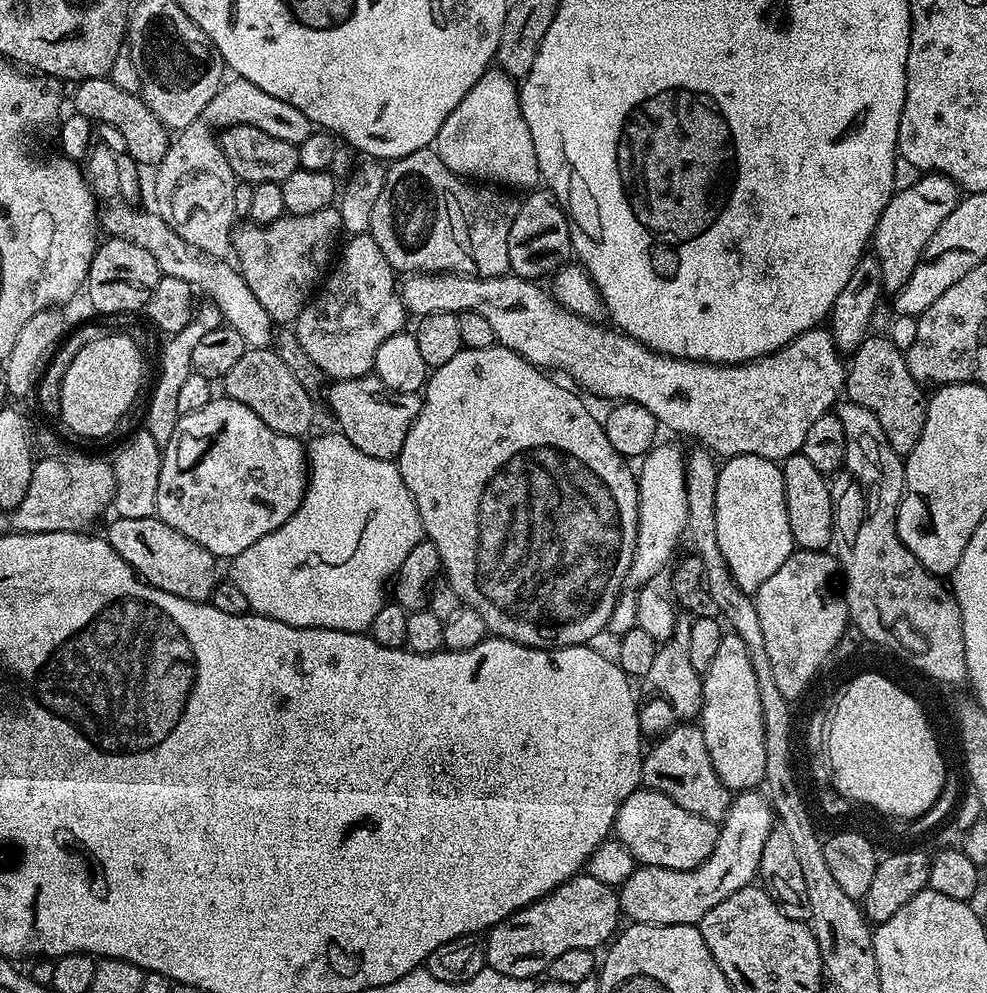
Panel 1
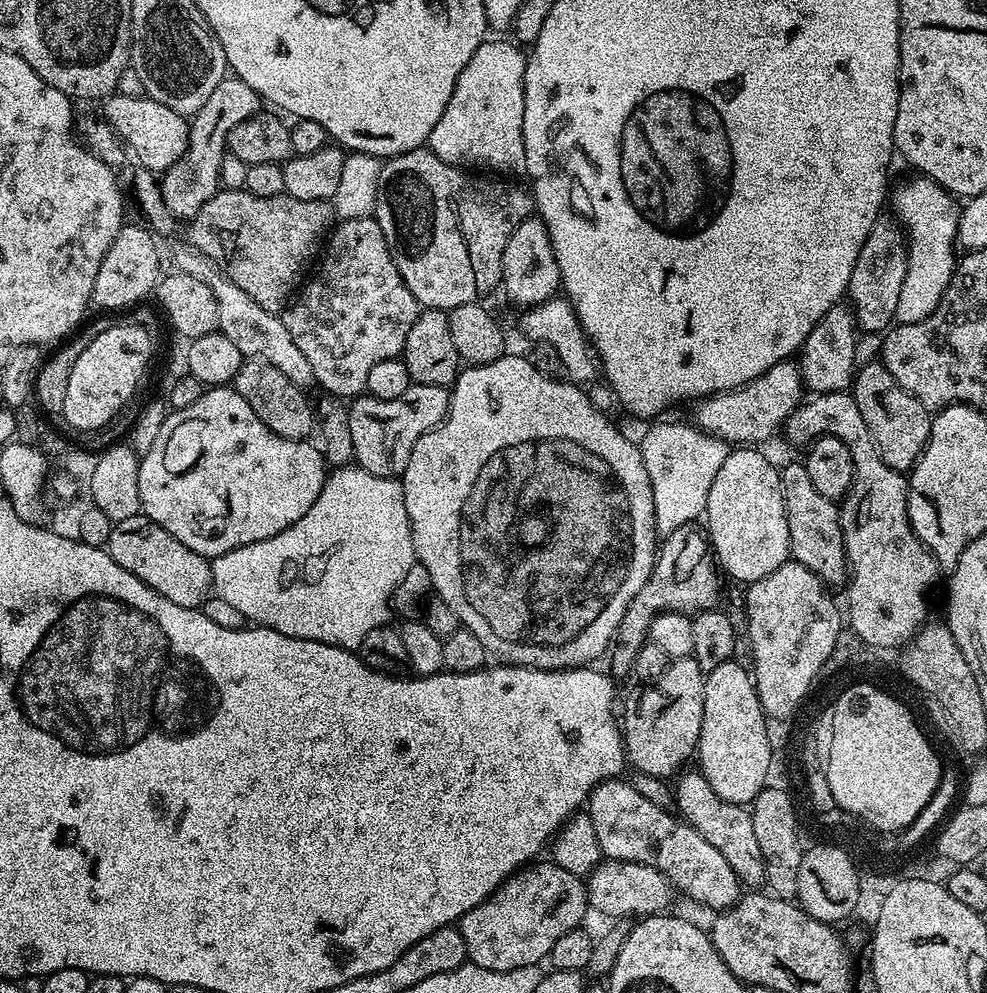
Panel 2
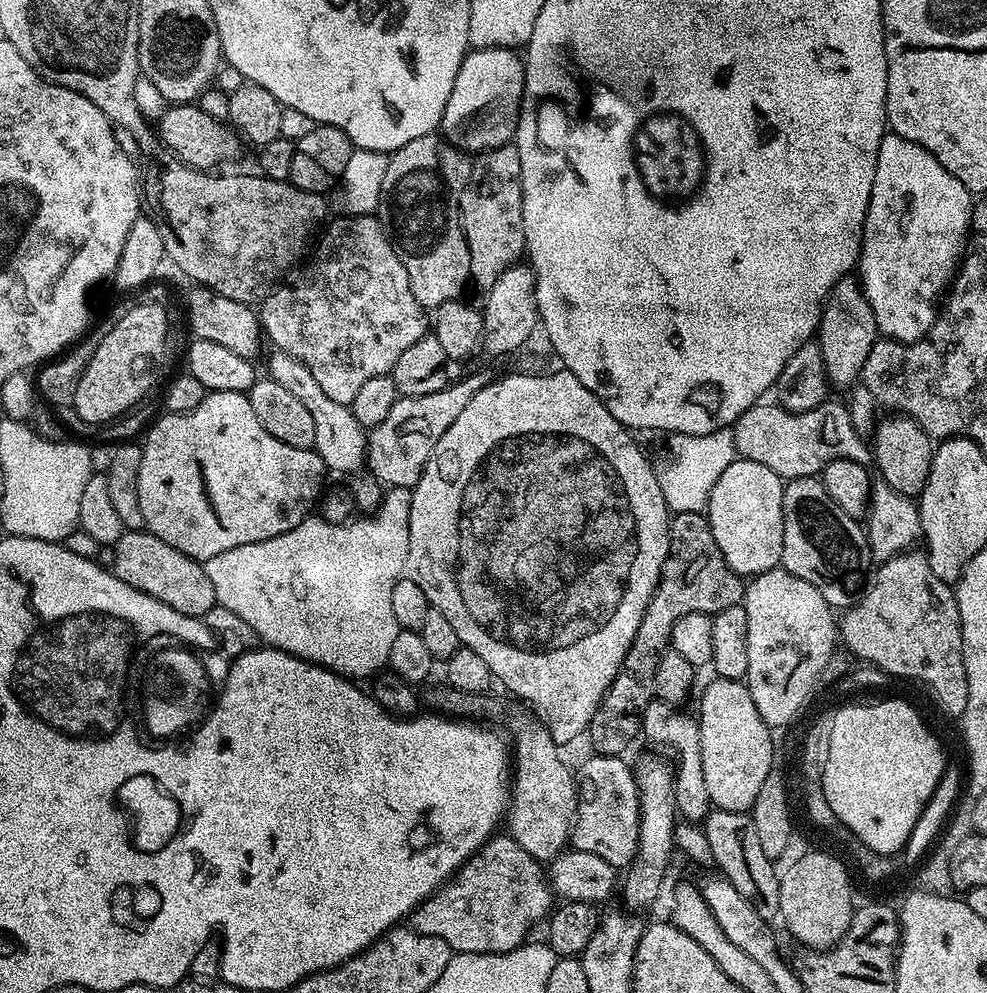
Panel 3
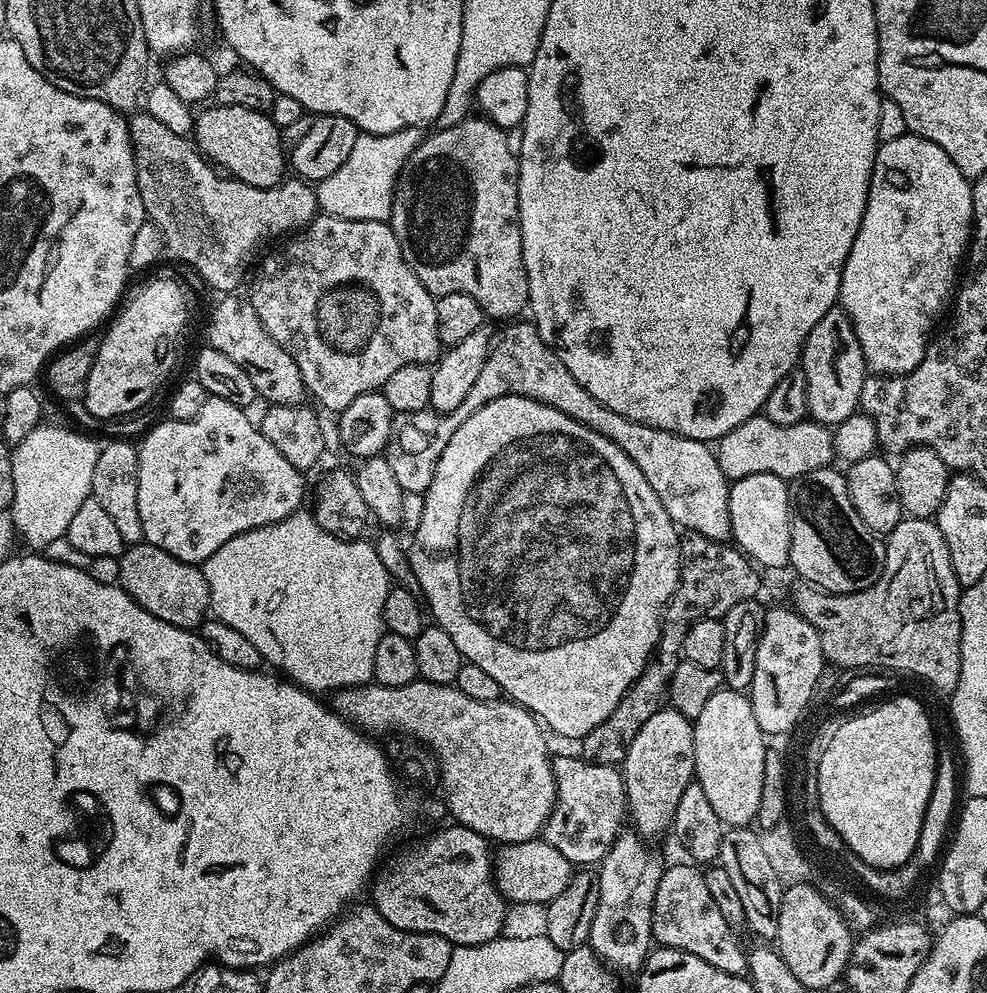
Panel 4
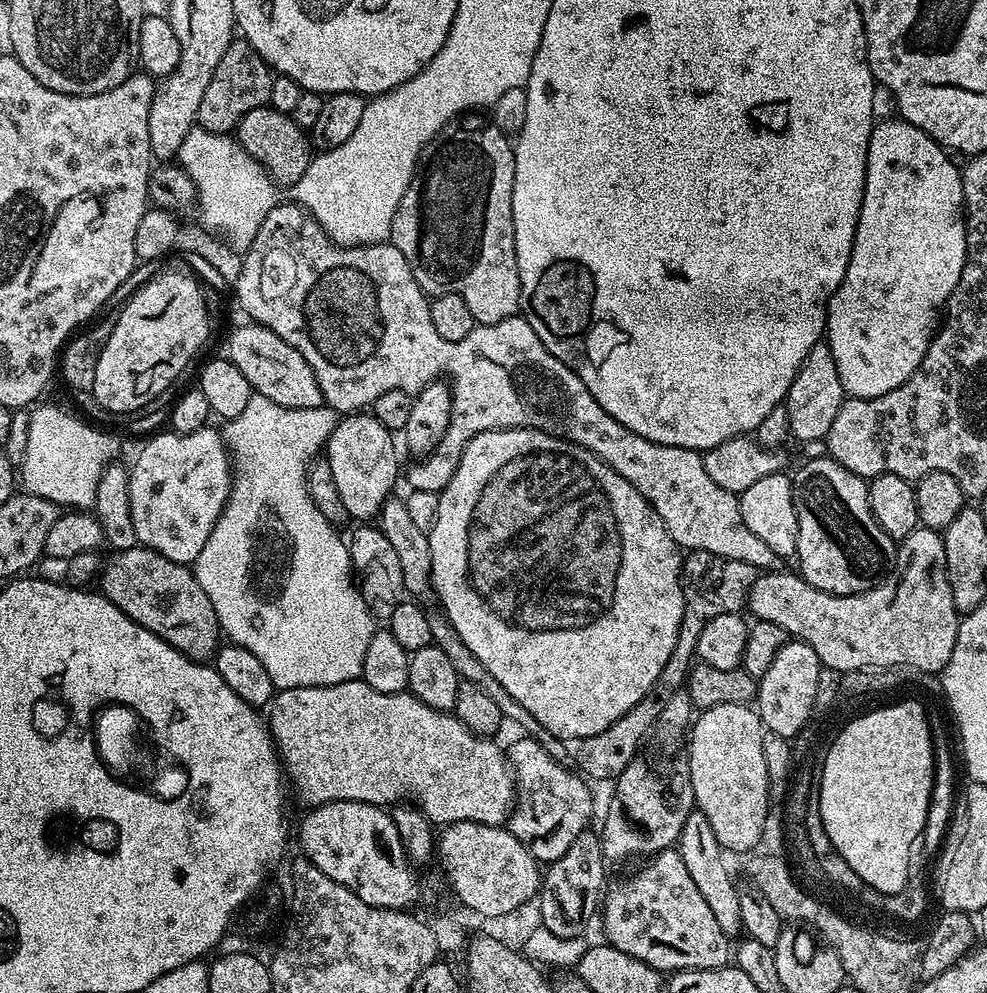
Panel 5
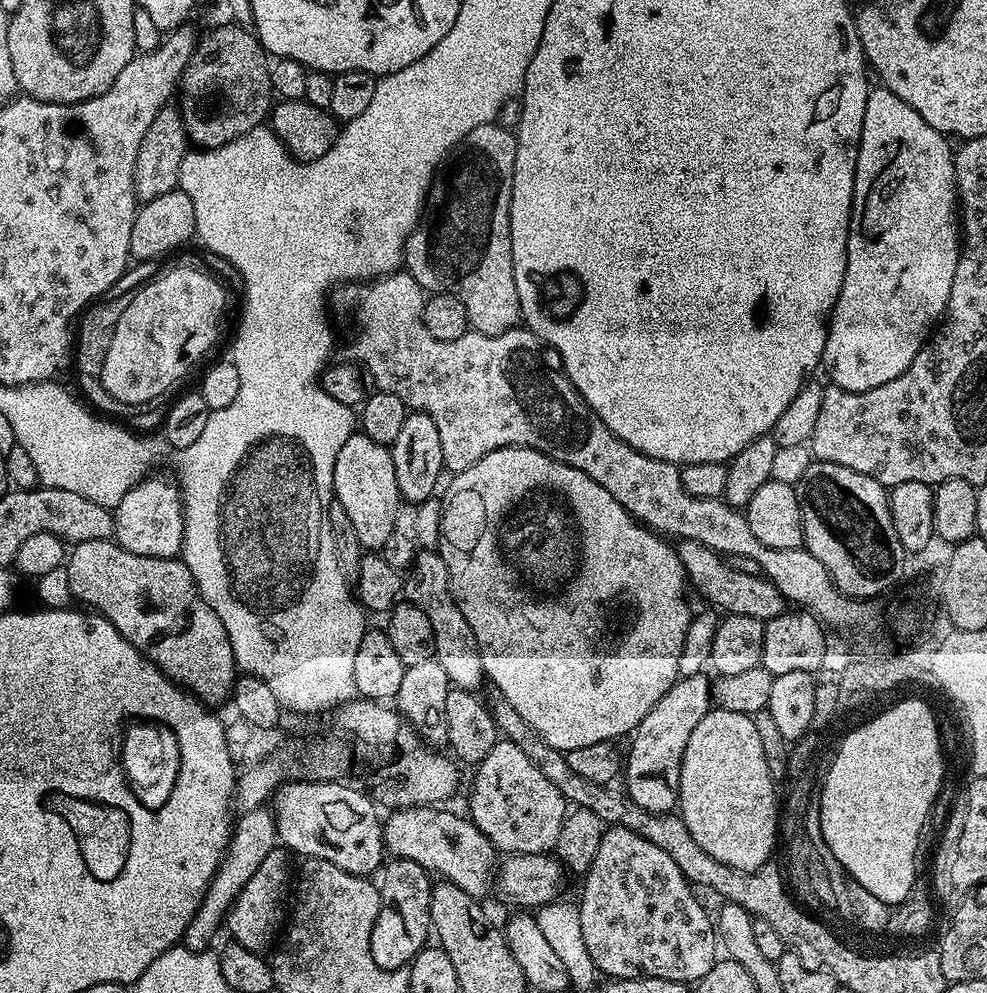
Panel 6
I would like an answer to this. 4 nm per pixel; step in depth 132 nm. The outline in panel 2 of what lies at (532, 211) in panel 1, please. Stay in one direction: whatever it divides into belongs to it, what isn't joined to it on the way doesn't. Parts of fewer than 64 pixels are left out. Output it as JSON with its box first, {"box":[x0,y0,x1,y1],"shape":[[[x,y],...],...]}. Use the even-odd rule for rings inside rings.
{"box":[500,215,561,310],"shape":[[[539,215],[526,217],[510,234],[510,242],[506,242],[506,250],[502,250],[502,270],[500,271],[502,292],[509,296],[520,310],[527,310],[553,299],[561,291],[560,271],[558,262],[554,258],[552,243],[544,221]]]}

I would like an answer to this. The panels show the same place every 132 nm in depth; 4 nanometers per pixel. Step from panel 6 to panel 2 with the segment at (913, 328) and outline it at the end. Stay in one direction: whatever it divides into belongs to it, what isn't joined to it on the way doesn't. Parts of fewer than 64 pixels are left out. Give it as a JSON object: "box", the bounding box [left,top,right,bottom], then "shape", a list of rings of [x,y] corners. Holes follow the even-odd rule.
{"box":[890,174,960,324],"shape":[[[919,174],[913,177],[913,180],[902,181],[897,188],[895,185],[890,192],[891,211],[908,241],[908,269],[896,311],[896,320],[901,324],[917,324],[934,314],[958,263],[956,231],[960,208],[957,201],[938,182]]]}

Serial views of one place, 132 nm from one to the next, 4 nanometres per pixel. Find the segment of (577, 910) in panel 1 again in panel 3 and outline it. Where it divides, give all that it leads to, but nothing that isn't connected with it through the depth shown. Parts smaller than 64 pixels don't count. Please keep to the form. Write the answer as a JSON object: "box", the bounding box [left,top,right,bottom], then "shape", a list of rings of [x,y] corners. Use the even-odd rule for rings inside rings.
{"box":[410,834,554,953],"shape":[[[497,834],[459,868],[453,879],[442,885],[426,902],[418,905],[410,917],[410,924],[415,931],[442,938],[442,942],[452,947],[453,953],[509,952],[525,943],[529,939],[528,931],[553,911],[552,900],[554,893],[541,861],[526,854],[526,850],[522,850],[522,846],[518,846],[518,842],[514,842],[511,836]]]}

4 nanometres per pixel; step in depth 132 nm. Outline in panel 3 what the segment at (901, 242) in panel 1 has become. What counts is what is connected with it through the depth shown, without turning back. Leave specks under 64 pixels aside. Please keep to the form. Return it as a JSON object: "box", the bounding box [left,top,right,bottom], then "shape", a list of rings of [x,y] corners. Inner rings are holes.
{"box":[818,275,878,388],"shape":[[[855,275],[843,276],[832,288],[824,312],[820,316],[818,343],[822,350],[822,362],[826,362],[826,374],[829,385],[848,388],[860,380],[860,371],[866,366],[866,354],[878,338],[874,310],[864,297],[863,287]]]}

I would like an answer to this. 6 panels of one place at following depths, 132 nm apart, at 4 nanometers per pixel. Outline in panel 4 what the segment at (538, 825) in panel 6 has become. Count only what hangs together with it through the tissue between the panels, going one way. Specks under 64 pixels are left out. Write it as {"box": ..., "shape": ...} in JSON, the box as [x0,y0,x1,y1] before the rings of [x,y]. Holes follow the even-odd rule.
{"box":[542,755,626,866],"shape":[[[557,755],[553,759],[556,801],[548,821],[544,823],[542,838],[554,846],[554,850],[559,850],[573,866],[596,866],[626,824],[624,778],[619,767],[589,764],[579,755],[576,756]]]}

